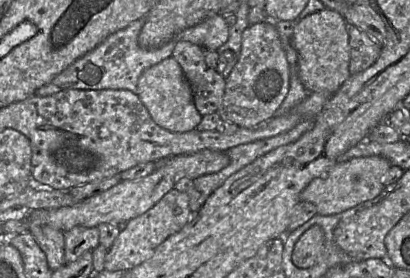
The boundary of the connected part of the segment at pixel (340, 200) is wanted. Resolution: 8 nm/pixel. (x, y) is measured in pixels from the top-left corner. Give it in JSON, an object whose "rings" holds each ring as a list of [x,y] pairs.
{"rings":[[[382,156],[355,157],[336,163],[326,174],[314,178],[300,193],[300,201],[309,201],[317,208],[317,214],[341,213],[362,202],[377,197],[384,189],[382,176],[392,165]]]}

